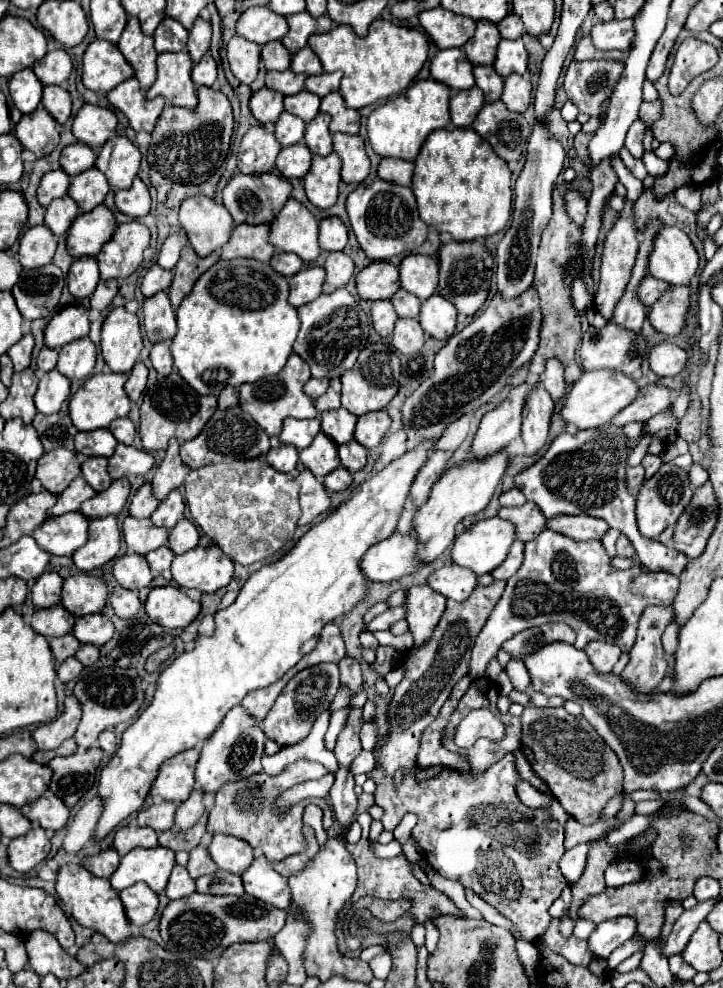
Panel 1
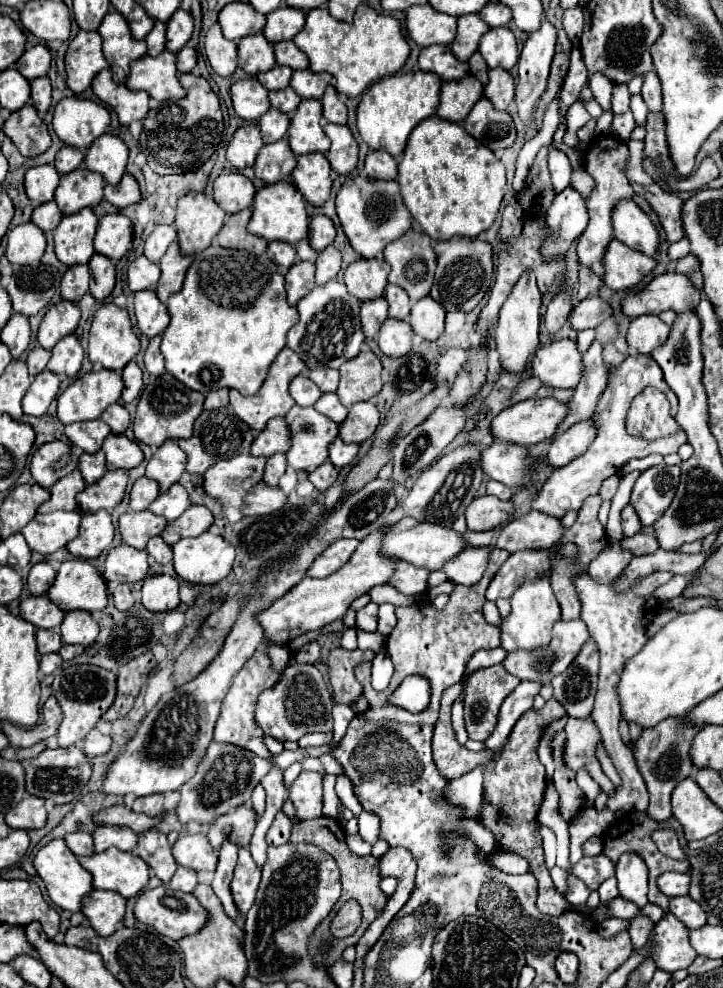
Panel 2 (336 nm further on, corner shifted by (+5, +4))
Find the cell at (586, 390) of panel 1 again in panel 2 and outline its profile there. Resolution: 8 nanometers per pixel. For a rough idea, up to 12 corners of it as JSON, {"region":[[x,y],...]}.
{"region":[[523,400],[489,424],[501,442],[531,446],[555,434],[567,404]]}

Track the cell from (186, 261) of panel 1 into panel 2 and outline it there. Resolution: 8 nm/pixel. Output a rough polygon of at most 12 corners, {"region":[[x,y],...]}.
{"region":[[173,242],[159,262],[161,302],[181,290],[191,256]]}

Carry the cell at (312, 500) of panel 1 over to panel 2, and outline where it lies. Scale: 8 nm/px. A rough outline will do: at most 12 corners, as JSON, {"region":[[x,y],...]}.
{"region":[[259,482],[239,508],[243,516],[279,510],[287,496]]}

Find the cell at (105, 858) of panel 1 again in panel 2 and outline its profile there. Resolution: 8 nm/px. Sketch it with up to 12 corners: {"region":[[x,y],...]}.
{"region":[[71,832],[65,844],[75,856],[93,854],[91,834]]}

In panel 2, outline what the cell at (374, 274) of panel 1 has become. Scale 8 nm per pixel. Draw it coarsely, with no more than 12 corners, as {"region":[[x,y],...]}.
{"region":[[355,260],[345,286],[357,300],[379,298],[387,286],[385,260]]}

